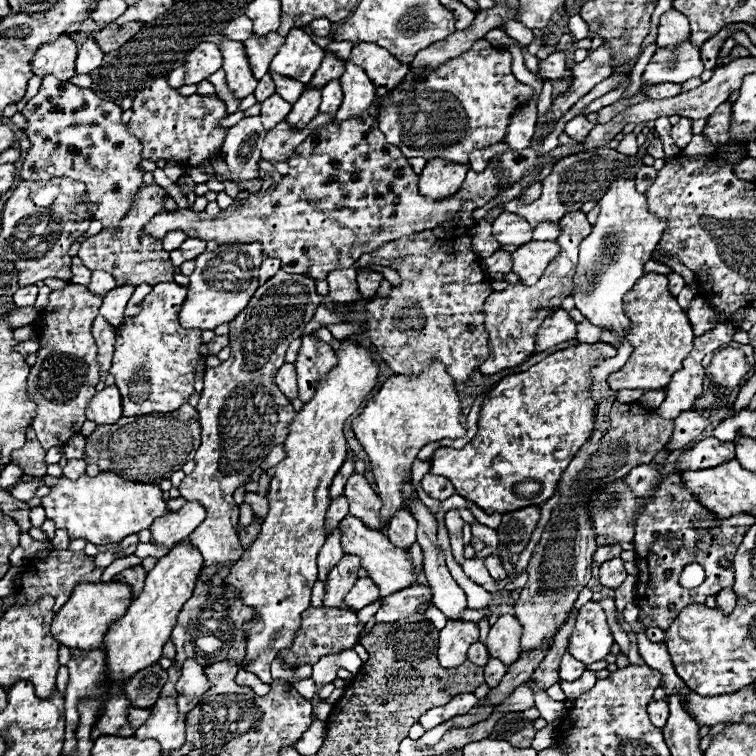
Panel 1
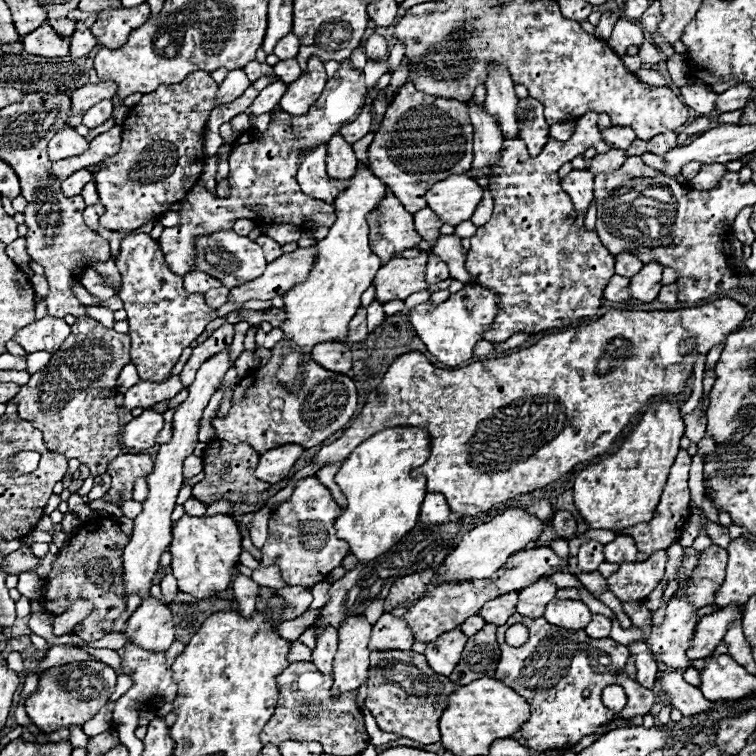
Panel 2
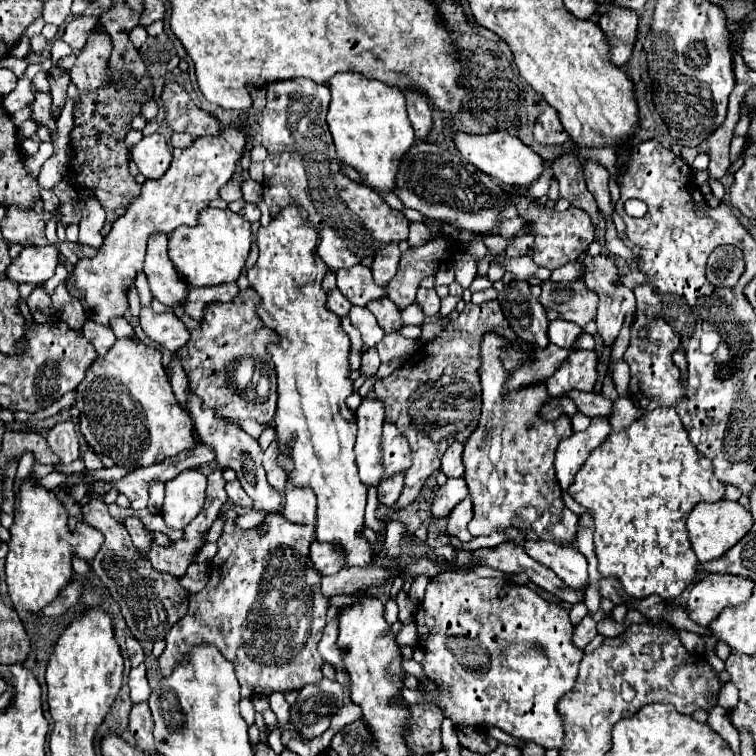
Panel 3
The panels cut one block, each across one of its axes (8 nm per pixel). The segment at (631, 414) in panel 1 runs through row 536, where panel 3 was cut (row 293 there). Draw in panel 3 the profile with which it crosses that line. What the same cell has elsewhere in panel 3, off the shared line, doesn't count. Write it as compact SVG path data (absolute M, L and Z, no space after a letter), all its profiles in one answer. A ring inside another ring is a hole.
M582 280L576 282L542 282L542 294L538 302L544 310L556 314L562 320L570 320L578 326L586 326L594 320L598 296L586 288Z

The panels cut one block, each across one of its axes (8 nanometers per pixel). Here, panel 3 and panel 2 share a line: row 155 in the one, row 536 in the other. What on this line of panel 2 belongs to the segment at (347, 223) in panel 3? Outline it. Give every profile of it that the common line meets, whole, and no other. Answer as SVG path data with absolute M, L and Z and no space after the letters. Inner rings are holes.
M318 478L300 480L294 494L282 502L268 520L268 540L262 546L262 564L276 564L282 572L286 586L310 588L340 566L342 558L350 552L348 544L336 538L334 520L342 512L342 506L332 498L330 490L318 482Z

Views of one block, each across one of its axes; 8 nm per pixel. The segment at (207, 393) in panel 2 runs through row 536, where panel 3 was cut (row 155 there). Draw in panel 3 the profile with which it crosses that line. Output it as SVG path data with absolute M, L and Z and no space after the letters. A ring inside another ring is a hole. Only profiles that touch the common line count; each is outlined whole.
M158 132L144 136L136 146L130 150L132 162L138 166L140 174L146 178L160 178L172 160L172 150L166 142L166 138Z

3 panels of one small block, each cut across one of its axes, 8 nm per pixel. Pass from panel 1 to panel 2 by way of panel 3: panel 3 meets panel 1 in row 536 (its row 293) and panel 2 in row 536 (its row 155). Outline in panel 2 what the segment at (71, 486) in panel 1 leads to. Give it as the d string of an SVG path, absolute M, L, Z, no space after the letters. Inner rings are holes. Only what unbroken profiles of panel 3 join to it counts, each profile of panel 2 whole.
M184 514L172 526L172 544L168 546L172 554L172 574L178 580L178 590L188 592L194 598L210 598L230 588L234 580L234 568L242 552L242 536L238 524L226 516L216 514L212 518L196 518Z

